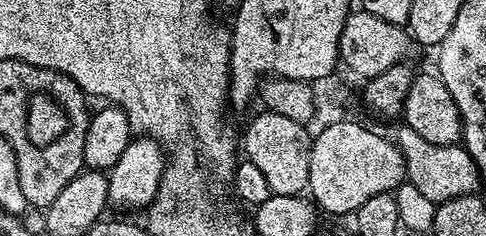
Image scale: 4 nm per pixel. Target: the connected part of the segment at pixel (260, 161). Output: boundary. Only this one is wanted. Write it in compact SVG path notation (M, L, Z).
M262 110L249 123L245 135L243 131L243 155L251 165L255 165L267 177L274 195L298 195L309 186L311 173L311 145L313 144L306 124L291 121L279 113Z

